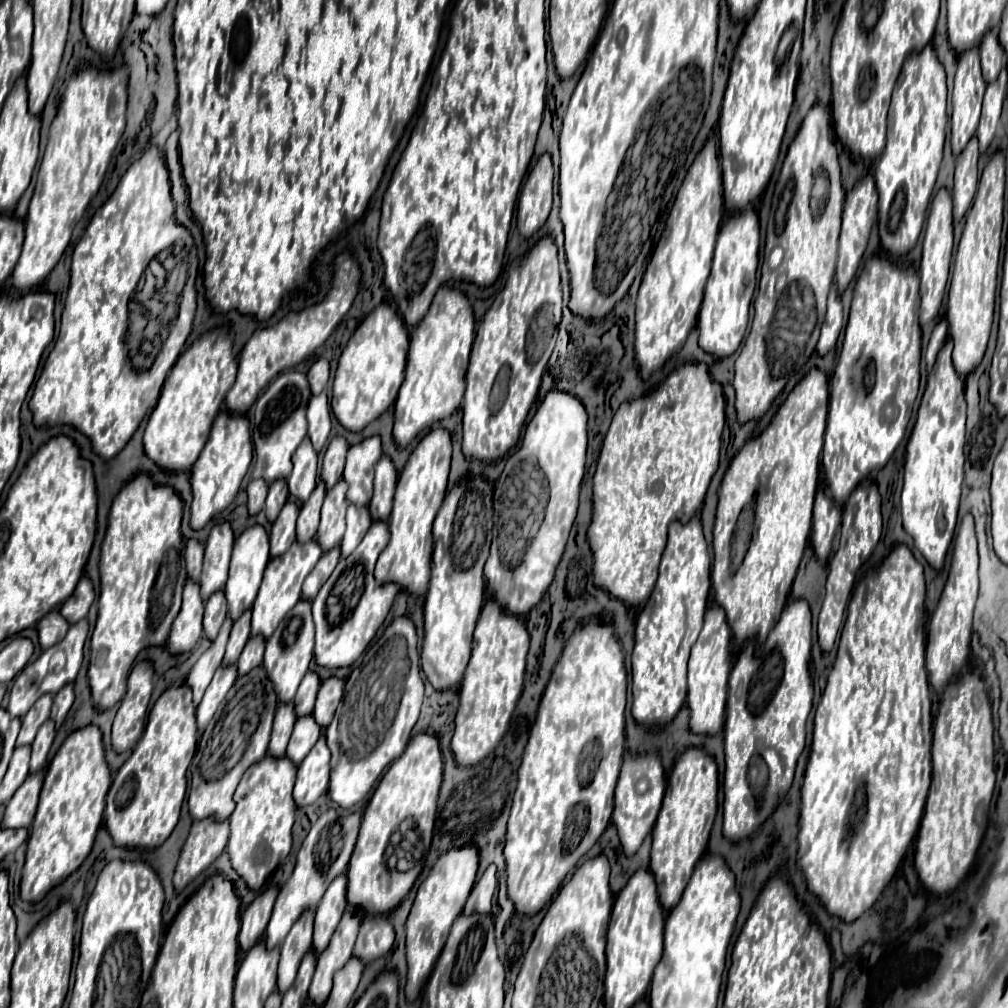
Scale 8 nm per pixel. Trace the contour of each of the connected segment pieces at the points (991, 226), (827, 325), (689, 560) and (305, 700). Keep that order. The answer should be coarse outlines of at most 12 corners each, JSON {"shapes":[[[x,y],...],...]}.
{"shapes":[[[1005,155],[985,165],[947,297],[953,365],[985,353],[995,307]],[[835,283],[827,299],[827,315],[817,343],[819,355],[835,347],[843,327]],[[699,517],[671,523],[635,623],[631,713],[687,697],[711,557]],[[307,671],[295,701],[297,715],[313,711],[319,685],[319,675]]]}

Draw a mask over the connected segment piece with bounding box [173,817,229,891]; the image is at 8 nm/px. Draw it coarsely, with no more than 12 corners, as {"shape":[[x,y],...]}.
{"shape":[[227,819],[193,821],[175,869],[181,891],[225,849]]}

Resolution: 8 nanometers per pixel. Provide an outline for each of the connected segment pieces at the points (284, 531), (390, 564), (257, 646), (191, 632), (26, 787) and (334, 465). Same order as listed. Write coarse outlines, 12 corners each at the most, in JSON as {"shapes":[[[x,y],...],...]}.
{"shapes":[[[287,501],[271,527],[271,557],[295,539],[299,509]],[[431,429],[399,475],[375,579],[427,591],[451,435]],[[251,635],[243,647],[237,671],[239,675],[261,665],[265,641]],[[187,579],[169,633],[171,653],[191,651],[203,637],[199,583]],[[45,773],[27,781],[7,803],[3,827],[33,823]],[[343,437],[329,441],[321,479],[331,489],[341,479],[349,445]]]}

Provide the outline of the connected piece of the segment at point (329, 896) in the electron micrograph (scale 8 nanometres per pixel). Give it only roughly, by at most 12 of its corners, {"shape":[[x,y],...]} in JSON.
{"shape":[[347,875],[331,881],[315,911],[315,953],[327,947],[347,905]]}

